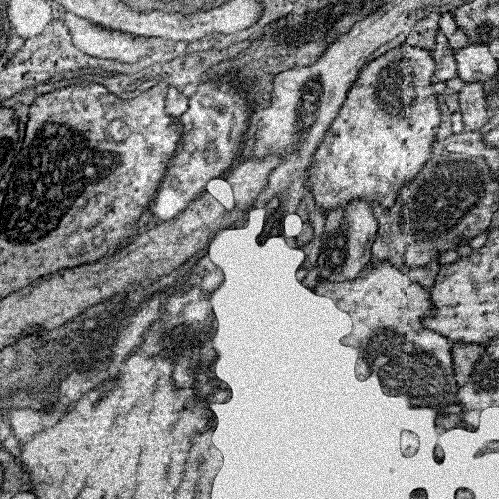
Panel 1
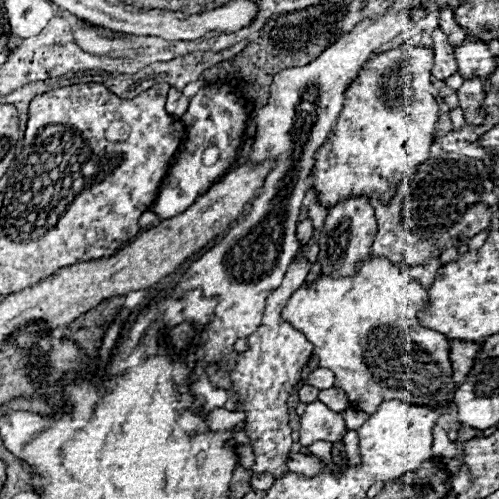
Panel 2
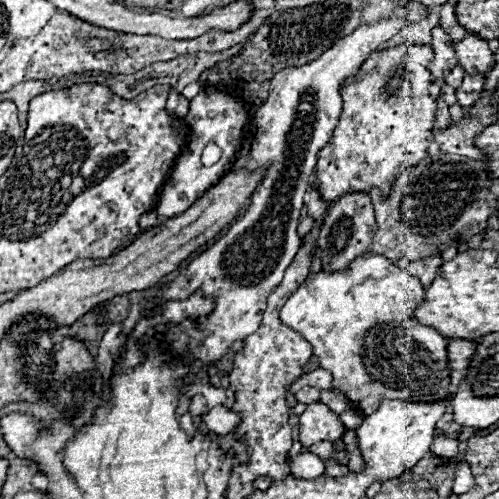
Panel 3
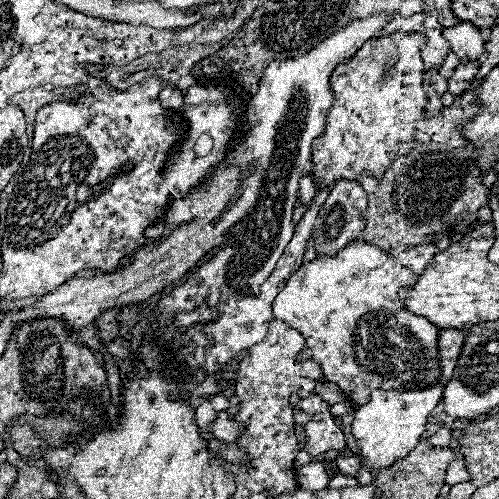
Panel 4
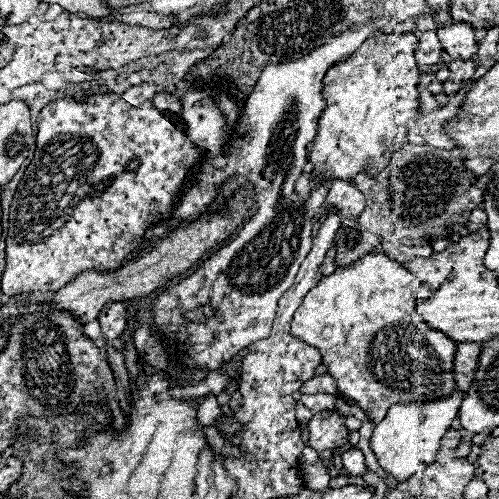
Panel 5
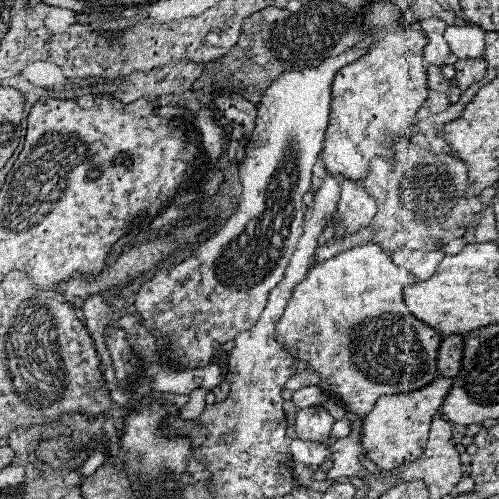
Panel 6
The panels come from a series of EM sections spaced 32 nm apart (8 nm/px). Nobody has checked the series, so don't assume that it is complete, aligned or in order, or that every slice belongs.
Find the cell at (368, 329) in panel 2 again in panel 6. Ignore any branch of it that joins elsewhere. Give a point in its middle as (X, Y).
(349, 320)

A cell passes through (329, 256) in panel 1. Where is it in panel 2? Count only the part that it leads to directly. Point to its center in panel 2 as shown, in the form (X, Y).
(346, 240)

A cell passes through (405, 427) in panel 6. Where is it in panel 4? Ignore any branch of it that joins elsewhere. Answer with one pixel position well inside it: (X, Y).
(390, 426)

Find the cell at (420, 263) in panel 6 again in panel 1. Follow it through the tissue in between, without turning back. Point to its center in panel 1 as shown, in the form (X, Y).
(425, 276)

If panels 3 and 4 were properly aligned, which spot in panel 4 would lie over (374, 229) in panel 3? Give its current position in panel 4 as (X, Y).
(367, 220)

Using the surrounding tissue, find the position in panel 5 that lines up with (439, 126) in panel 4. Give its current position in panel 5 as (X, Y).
(435, 129)

